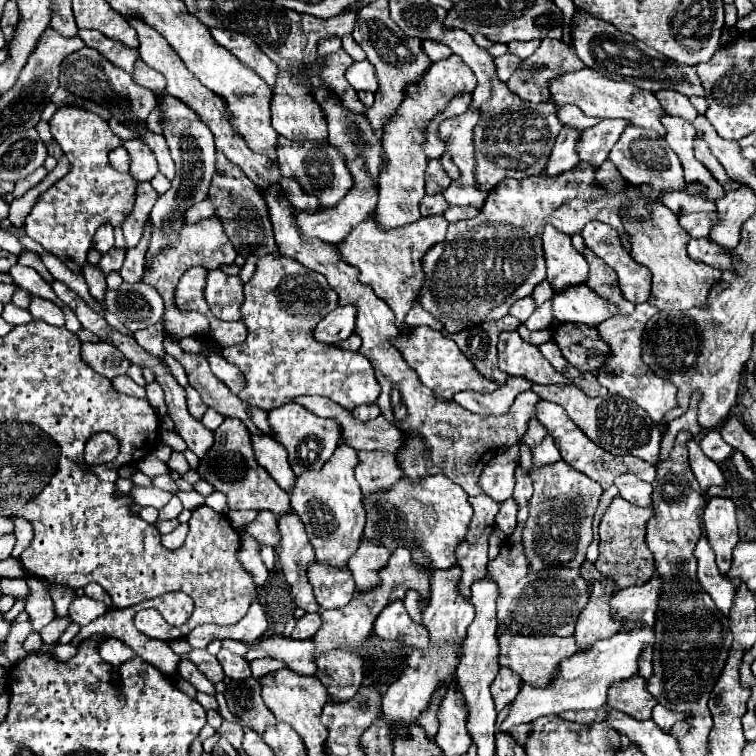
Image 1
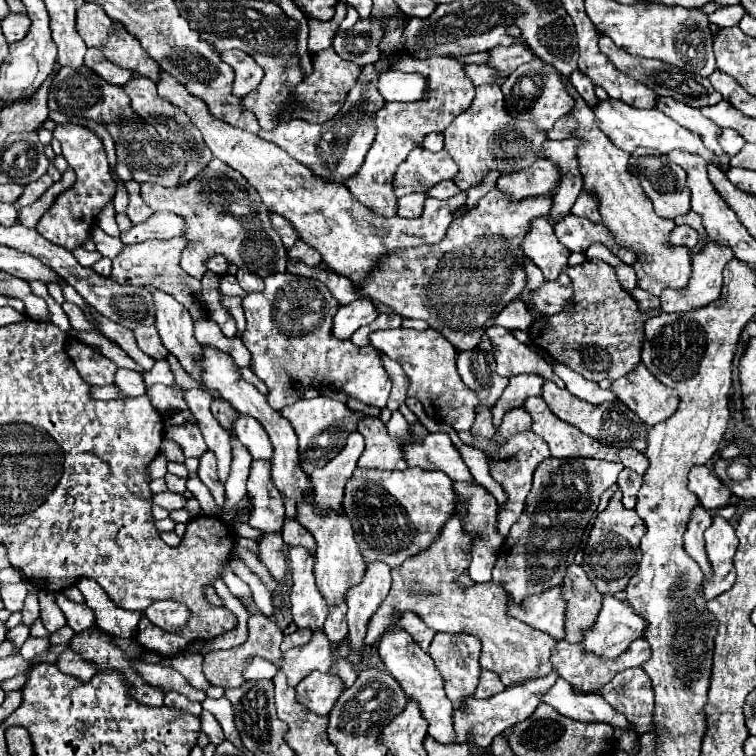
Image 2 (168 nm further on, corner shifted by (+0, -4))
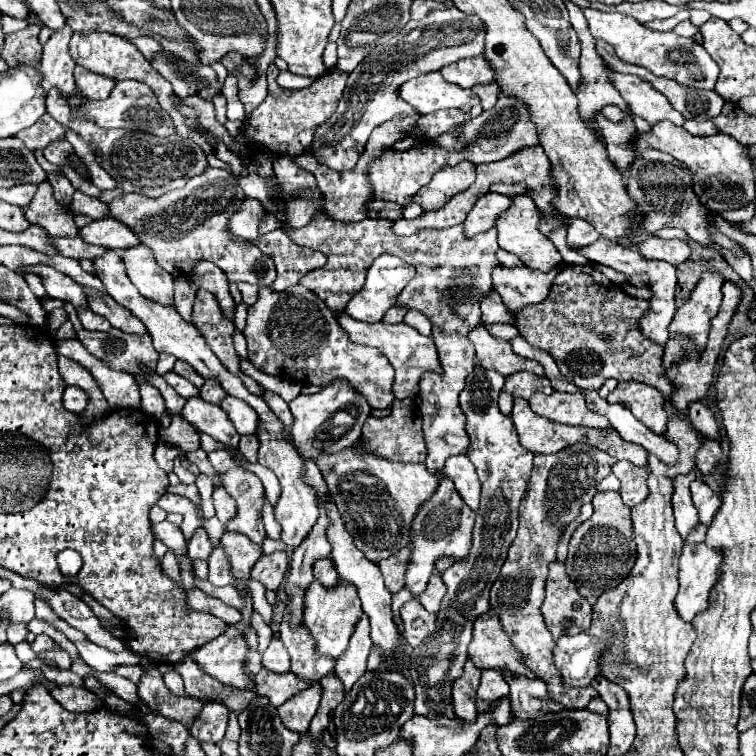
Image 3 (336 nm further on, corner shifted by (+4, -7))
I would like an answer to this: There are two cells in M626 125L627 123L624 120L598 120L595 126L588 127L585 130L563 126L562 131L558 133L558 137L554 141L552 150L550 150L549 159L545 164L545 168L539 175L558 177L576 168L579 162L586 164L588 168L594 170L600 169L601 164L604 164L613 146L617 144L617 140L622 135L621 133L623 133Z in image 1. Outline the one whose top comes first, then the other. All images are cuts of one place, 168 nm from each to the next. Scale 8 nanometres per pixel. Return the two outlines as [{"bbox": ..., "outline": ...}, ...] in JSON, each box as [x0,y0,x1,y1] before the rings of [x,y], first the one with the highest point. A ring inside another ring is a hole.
[{"bbox":[576,120,626,170],"outline":[[[598,120],[595,126],[582,130],[576,146],[578,160],[598,170],[626,128],[624,120]]]},{"bbox":[540,126,582,177],"outline":[[[563,126],[562,131],[558,133],[558,137],[554,141],[549,159],[545,168],[540,172],[540,176],[558,177],[576,168],[580,162],[576,146],[581,132],[582,130],[579,130],[579,128]]]}]

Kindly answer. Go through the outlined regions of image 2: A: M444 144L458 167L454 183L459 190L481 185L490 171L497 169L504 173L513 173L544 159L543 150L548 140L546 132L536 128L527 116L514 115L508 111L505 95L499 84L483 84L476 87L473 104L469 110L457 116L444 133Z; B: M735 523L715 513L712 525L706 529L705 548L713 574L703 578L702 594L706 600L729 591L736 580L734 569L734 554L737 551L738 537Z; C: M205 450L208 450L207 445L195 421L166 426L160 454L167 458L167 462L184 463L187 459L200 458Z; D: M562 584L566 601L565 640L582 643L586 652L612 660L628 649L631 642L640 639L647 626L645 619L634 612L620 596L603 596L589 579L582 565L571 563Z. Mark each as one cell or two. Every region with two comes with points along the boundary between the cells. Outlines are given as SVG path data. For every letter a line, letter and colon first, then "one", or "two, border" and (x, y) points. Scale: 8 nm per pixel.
A: one
B: one
C: two, border (164, 438), (167, 437), (173, 440), (187, 458)
D: two, border (604, 596), (601, 599), (601, 608), (597, 614), (595, 624), (583, 633), (582, 642)

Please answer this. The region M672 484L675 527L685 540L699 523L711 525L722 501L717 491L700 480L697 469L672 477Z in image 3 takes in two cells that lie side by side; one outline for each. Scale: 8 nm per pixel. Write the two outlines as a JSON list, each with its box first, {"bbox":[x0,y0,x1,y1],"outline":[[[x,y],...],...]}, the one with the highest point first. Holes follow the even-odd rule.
[{"bbox":[672,469,699,540],"outline":[[[697,469],[689,471],[687,475],[672,477],[673,495],[672,507],[675,519],[675,527],[679,531],[682,540],[690,535],[690,532],[699,525],[698,511],[693,505],[690,485],[699,477]]]},{"bbox":[690,477,721,527],"outline":[[[698,477],[690,485],[693,505],[698,511],[698,520],[700,524],[709,527],[717,510],[721,507],[721,497],[717,491],[711,489],[705,482]]]}]

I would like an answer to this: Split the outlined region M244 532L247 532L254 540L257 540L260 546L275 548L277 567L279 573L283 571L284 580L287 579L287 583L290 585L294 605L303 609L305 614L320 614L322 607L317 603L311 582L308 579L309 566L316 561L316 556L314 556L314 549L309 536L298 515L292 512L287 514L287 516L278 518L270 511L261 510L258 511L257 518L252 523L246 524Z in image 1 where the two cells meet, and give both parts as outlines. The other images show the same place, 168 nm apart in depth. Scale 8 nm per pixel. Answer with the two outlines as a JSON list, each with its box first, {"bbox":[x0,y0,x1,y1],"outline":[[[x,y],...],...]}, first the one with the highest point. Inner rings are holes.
[{"bbox":[244,511,281,547],"outline":[[[258,511],[257,518],[252,523],[246,524],[244,532],[247,532],[260,546],[277,547],[281,541],[278,527],[278,517],[270,511]]]},{"bbox":[275,512,322,614],"outline":[[[295,512],[287,514],[287,516],[278,518],[278,527],[281,535],[281,541],[275,548],[277,556],[277,567],[279,573],[283,571],[284,580],[290,585],[290,592],[294,598],[294,605],[303,609],[305,614],[318,613],[322,611],[322,607],[317,603],[311,582],[308,579],[309,566],[316,561],[314,549],[311,545],[309,536],[305,531],[301,519]]]}]

